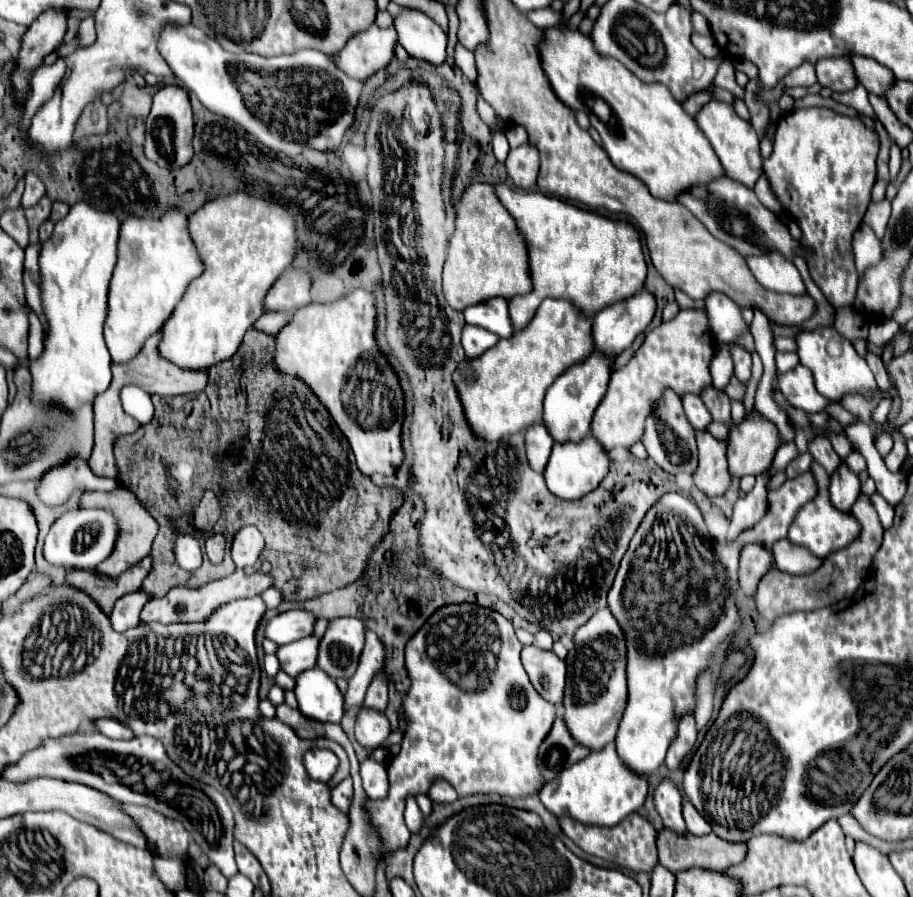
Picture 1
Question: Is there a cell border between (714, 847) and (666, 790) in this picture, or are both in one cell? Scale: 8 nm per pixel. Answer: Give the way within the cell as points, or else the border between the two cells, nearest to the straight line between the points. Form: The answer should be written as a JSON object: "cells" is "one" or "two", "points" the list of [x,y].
{"cells":"two","points":[[664,827],[668,827],[670,830],[676,831],[678,834],[685,834],[687,832]]}

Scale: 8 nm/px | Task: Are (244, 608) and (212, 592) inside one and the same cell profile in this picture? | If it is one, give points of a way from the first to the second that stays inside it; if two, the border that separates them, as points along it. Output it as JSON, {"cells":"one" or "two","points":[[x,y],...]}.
{"cells":"two","points":[[154,625],[155,623],[203,622],[206,618],[210,617],[210,614],[217,607],[224,606],[225,603],[232,602],[232,600],[260,596]]}

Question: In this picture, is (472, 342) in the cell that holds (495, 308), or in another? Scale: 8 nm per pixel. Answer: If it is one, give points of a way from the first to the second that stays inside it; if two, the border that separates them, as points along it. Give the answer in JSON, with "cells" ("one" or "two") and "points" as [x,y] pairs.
{"cells":"two","points":[[466,324],[477,327],[483,327],[484,330],[492,331],[495,335],[498,335],[500,338]]}

